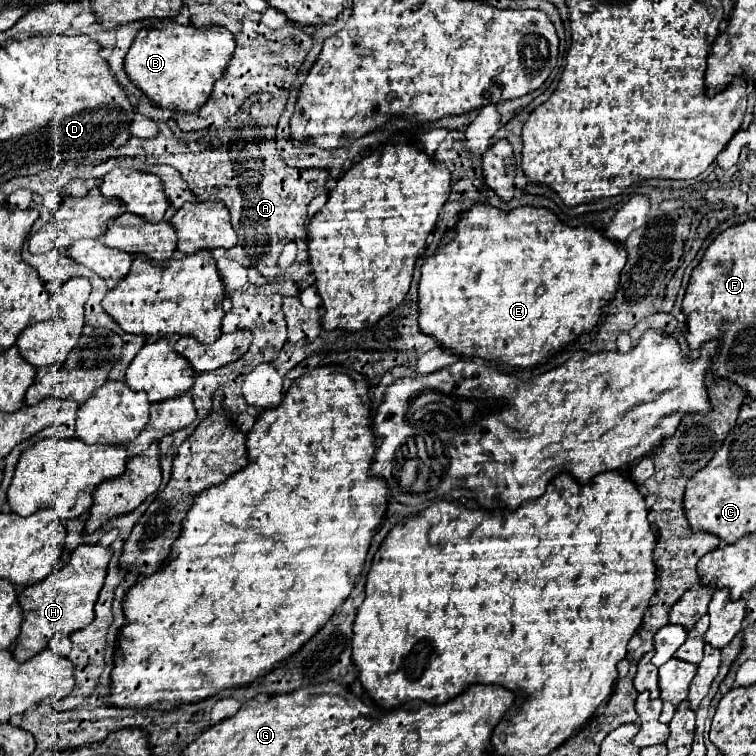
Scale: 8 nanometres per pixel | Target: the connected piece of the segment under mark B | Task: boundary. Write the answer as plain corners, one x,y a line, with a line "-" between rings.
162,20
158,26
138,32
126,54
124,70
132,84
138,86
154,106
196,112
208,102
212,86
224,74
232,52
234,36
222,26
194,28

